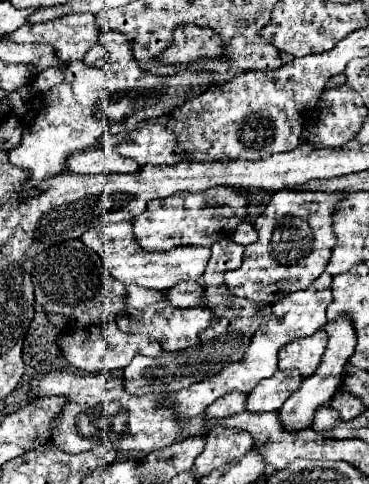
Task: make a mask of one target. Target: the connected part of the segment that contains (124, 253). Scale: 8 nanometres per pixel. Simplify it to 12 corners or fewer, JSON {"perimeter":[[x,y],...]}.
{"perimeter":[[130,222],[80,240],[122,284],[166,290],[200,280],[210,248],[138,248]]}

